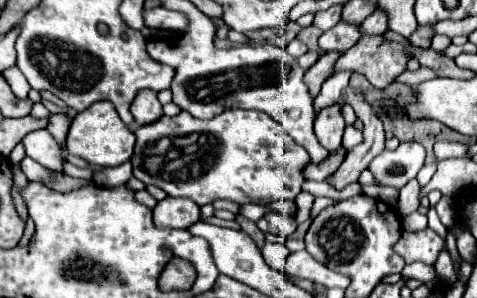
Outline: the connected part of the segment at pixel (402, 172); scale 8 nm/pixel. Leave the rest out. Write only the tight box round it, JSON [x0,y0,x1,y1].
[369,141,425,189]

